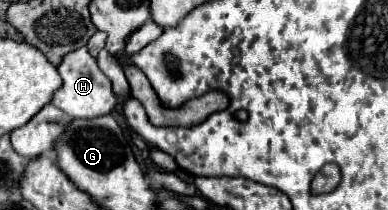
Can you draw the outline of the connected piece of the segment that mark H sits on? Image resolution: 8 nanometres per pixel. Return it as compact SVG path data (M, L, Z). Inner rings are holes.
M79 48L71 54L67 54L67 58L63 58L63 62L57 66L61 78L63 78L63 86L55 92L53 104L67 112L73 118L99 118L105 114L111 114L117 106L117 98L111 90L111 80L99 70L95 58L87 52L87 48Z

